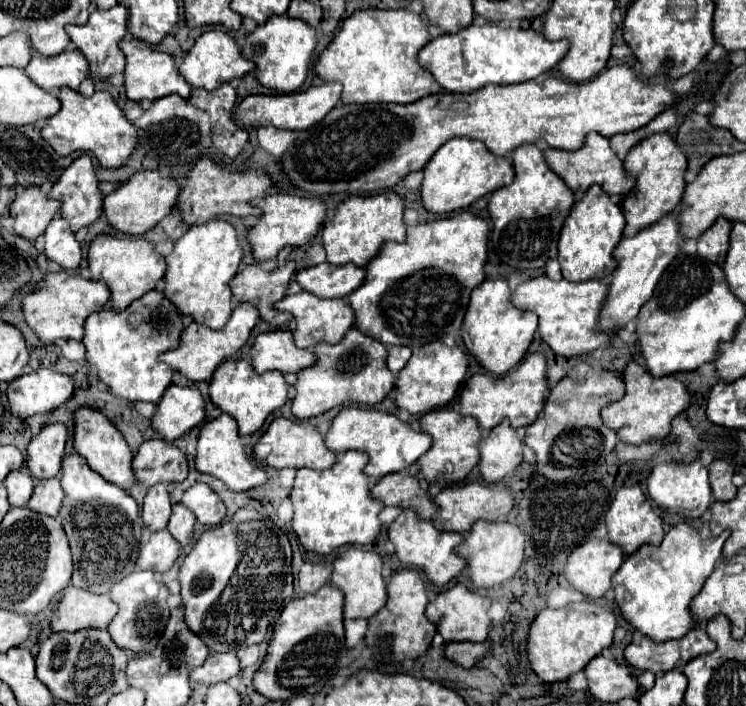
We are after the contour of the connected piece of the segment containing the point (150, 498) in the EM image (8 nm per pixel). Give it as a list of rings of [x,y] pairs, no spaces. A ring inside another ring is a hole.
[[[164,483],[148,489],[142,505],[142,519],[148,531],[160,531],[168,525],[170,517],[170,497]]]

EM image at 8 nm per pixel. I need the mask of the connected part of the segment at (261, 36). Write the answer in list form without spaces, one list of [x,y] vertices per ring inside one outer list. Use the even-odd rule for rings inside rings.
[[[274,15],[248,35],[246,43],[242,45],[242,55],[256,63],[258,79],[264,87],[276,89],[278,93],[294,93],[304,85],[308,77],[308,67],[312,63],[316,43],[316,29],[306,21],[286,15]]]

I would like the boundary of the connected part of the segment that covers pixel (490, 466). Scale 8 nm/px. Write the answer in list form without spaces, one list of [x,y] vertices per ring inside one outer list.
[[[504,419],[500,425],[490,429],[488,437],[484,437],[480,441],[480,473],[482,473],[484,481],[496,483],[502,477],[506,477],[508,473],[512,473],[522,463],[522,449],[524,449],[524,443],[518,439],[516,429],[510,425],[508,419]]]

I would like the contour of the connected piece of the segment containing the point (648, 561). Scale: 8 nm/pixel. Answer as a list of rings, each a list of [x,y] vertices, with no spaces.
[[[680,521],[664,535],[660,545],[642,545],[636,553],[626,557],[612,577],[612,589],[622,615],[654,641],[680,639],[692,631],[692,627],[698,627],[698,619],[690,611],[690,605],[720,561],[722,545],[728,537],[730,529],[714,537],[688,521]]]

